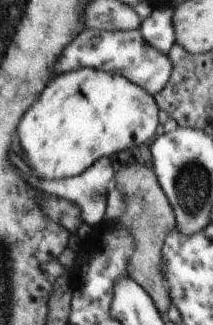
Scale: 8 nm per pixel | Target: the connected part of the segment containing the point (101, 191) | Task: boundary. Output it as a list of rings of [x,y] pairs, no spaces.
[[[102,157],[96,161],[90,168],[87,168],[84,174],[64,178],[64,180],[47,180],[33,177],[29,174],[22,175],[24,180],[32,187],[44,190],[49,194],[54,194],[58,198],[67,200],[68,202],[78,205],[82,222],[87,222],[92,227],[98,226],[106,220],[107,202],[111,193],[114,192],[113,181],[115,178],[114,169],[110,157]]]

